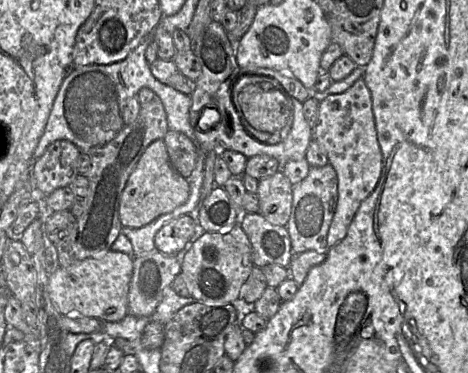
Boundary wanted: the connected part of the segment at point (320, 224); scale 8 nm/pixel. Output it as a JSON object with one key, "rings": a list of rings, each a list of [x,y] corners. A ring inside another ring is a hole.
{"rings":[[[330,163],[323,167],[310,167],[305,179],[292,186],[292,211],[286,228],[292,252],[300,254],[315,250],[327,254],[327,234],[338,200],[337,173]]]}

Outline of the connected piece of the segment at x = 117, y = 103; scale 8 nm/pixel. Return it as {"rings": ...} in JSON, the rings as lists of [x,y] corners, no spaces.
{"rings":[[[151,37],[144,39],[120,62],[91,64],[70,69],[60,86],[44,133],[34,150],[34,162],[44,154],[50,144],[57,140],[70,141],[83,153],[110,142],[124,126],[122,111],[128,99],[136,96],[145,87],[151,89],[161,99],[167,115],[168,129],[185,134],[198,147],[190,124],[191,98],[169,84],[161,83],[152,75],[145,57],[151,40]]]}

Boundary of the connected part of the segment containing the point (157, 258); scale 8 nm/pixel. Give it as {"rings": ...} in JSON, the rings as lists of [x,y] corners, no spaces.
{"rings":[[[157,249],[133,259],[133,274],[128,293],[128,314],[151,316],[163,298],[165,288],[172,285],[174,278],[181,273],[181,264],[187,250],[174,256],[164,255]]]}

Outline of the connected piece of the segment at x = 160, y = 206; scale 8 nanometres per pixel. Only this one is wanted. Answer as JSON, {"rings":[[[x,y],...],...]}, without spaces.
{"rings":[[[156,140],[141,156],[122,192],[119,206],[121,225],[125,228],[142,228],[184,204],[189,195],[189,184],[171,165],[164,141]]]}

